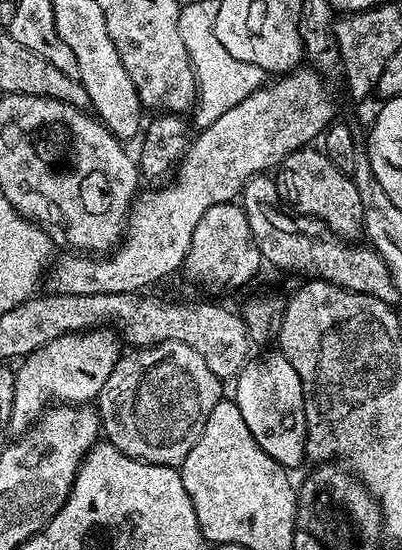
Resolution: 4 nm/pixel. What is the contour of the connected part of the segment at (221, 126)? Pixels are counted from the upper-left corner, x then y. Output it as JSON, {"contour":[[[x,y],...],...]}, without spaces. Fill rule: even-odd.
{"contour":[[[313,68],[291,70],[289,74],[275,77],[260,89],[252,91],[247,98],[240,100],[240,104],[236,104],[236,108],[228,108],[228,112],[224,112],[224,116],[219,116],[213,124],[201,127],[193,135],[186,155],[177,163],[173,180],[159,185],[162,186],[159,190],[143,189],[135,197],[128,215],[128,229],[125,231],[124,241],[113,251],[112,256],[74,256],[78,258],[62,258],[59,262],[57,259],[45,275],[45,289],[51,294],[76,296],[133,294],[145,291],[142,290],[145,286],[150,286],[169,274],[177,275],[192,244],[192,232],[196,232],[196,224],[200,224],[200,216],[204,216],[208,208],[235,201],[250,178],[281,167],[282,161],[291,152],[309,147],[313,143],[310,141],[318,133],[319,137],[335,121],[332,111],[322,110],[322,85],[322,75]]]}

